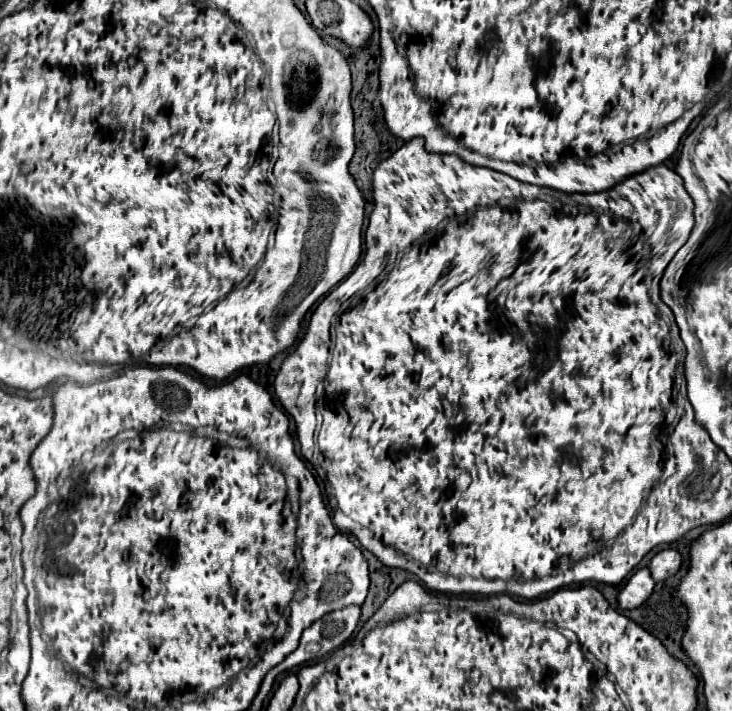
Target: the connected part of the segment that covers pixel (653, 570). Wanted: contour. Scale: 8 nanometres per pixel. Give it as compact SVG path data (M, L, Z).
M660 550L648 564L648 570L656 582L666 580L668 576L676 574L682 564L682 556L676 550Z

